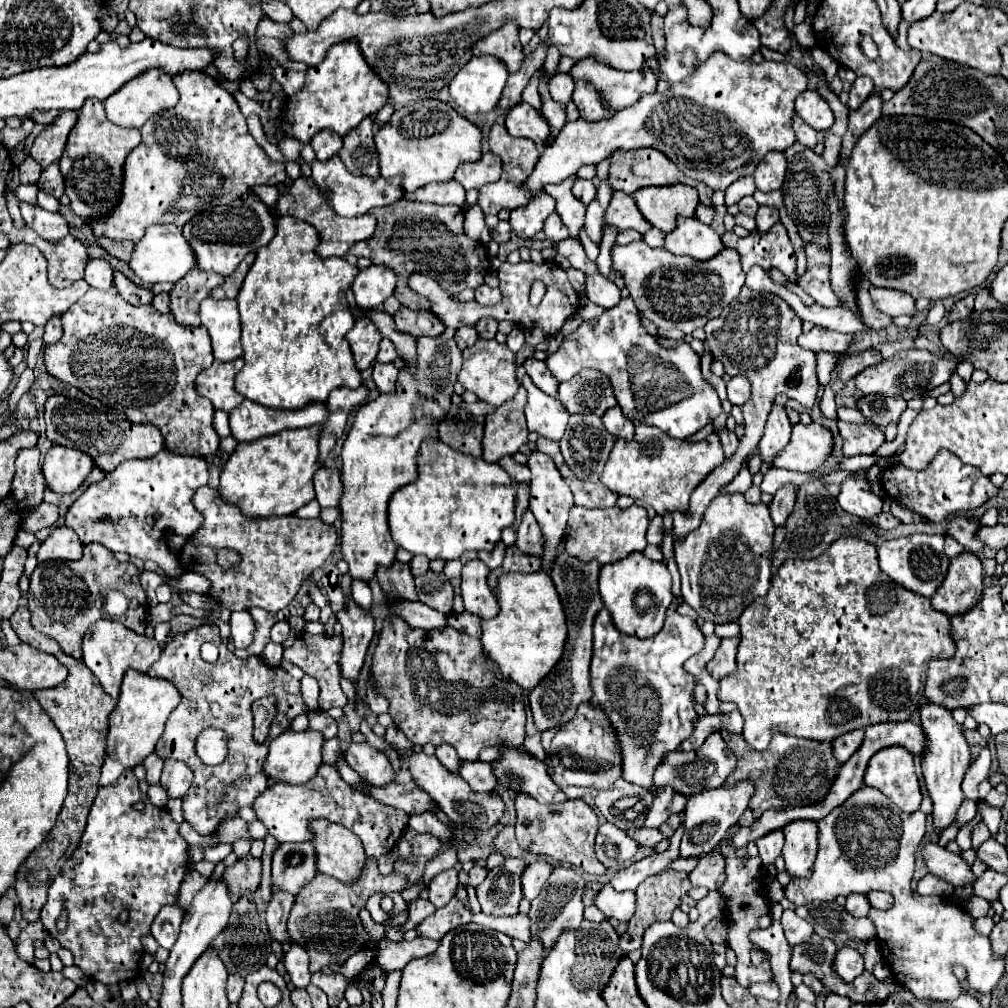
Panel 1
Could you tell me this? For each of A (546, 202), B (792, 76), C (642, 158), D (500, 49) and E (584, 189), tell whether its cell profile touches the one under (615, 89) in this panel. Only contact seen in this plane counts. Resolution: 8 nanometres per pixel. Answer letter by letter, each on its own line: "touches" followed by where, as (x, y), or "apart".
A: apart
B: touches (617, 110)
C: apart
D: apart
E: apart

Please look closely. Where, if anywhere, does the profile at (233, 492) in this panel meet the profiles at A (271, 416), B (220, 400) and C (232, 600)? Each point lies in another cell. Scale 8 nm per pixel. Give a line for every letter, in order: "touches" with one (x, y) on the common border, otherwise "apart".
A: touches (278, 433)
B: apart
C: touches (249, 517)

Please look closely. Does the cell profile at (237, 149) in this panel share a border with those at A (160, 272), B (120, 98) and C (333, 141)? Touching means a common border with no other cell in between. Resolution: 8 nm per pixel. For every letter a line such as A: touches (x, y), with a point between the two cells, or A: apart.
A: touches (158, 224)
B: touches (165, 109)
C: apart

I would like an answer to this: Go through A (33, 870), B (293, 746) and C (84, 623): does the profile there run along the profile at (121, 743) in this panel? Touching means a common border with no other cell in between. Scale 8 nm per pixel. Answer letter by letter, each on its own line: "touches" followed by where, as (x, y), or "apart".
A: touches (106, 742)
B: apart
C: apart

